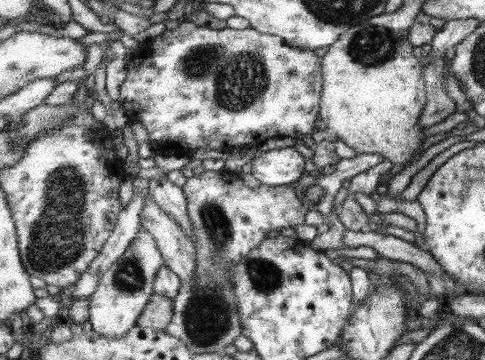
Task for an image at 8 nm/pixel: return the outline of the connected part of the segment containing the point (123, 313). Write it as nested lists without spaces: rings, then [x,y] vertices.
[[[140,226],[136,239],[127,251],[100,277],[100,282],[89,298],[89,319],[94,332],[118,340],[134,328],[140,315],[154,294],[155,276],[164,266],[163,255],[159,251],[156,238]]]

